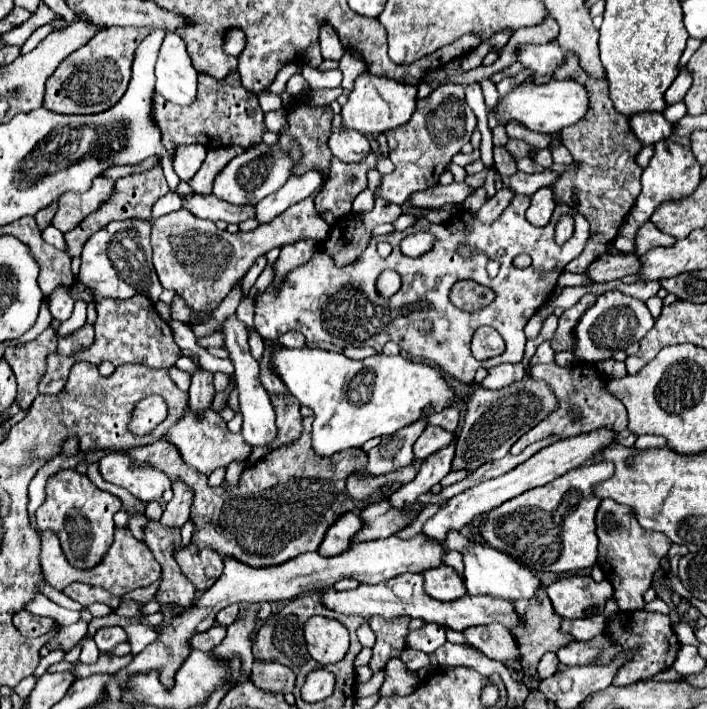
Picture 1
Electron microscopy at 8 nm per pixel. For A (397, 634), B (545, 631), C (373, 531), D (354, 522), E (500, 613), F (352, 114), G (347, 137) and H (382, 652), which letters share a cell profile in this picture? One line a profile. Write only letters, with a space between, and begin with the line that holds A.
A H
B
C
D
E
F
G

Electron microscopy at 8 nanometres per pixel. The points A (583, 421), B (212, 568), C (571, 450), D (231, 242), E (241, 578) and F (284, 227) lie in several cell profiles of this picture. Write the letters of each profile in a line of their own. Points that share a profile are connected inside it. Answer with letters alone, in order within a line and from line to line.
A
B
C
D F
E

